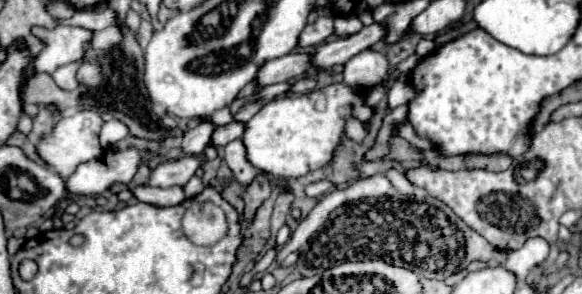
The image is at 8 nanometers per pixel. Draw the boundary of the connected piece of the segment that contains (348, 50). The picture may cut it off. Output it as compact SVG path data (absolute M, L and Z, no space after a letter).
M372 23L370 27L364 27L356 35L340 37L340 39L334 39L334 41L328 41L328 43L314 47L310 51L310 61L316 69L330 69L332 65L338 65L338 63L344 65L356 53L382 41L384 35L386 35L386 29L378 23Z

